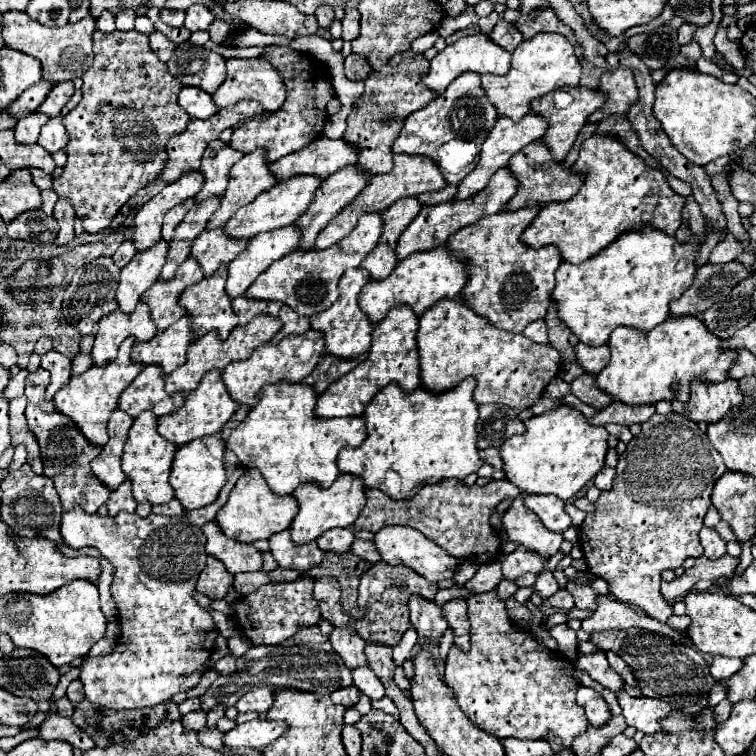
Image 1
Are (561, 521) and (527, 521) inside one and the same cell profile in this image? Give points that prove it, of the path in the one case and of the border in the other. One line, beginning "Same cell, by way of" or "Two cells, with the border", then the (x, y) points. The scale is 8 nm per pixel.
Two cells, with the border (519, 496), (522, 498), (524, 505), (530, 511), (536, 513), (540, 521), (550, 531), (562, 534)

